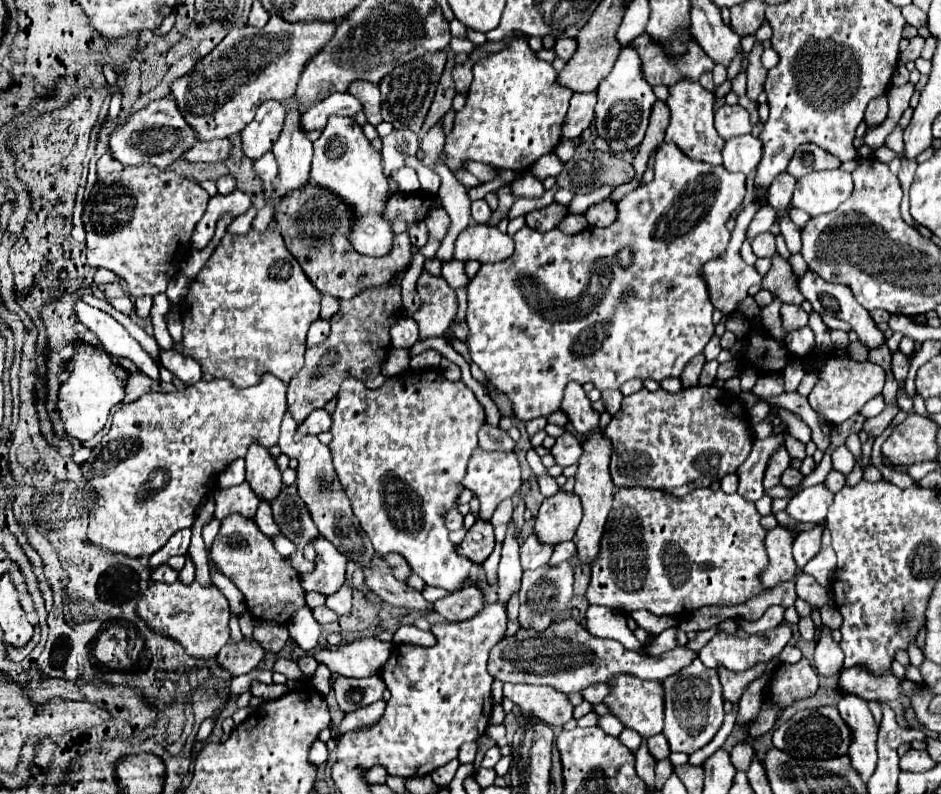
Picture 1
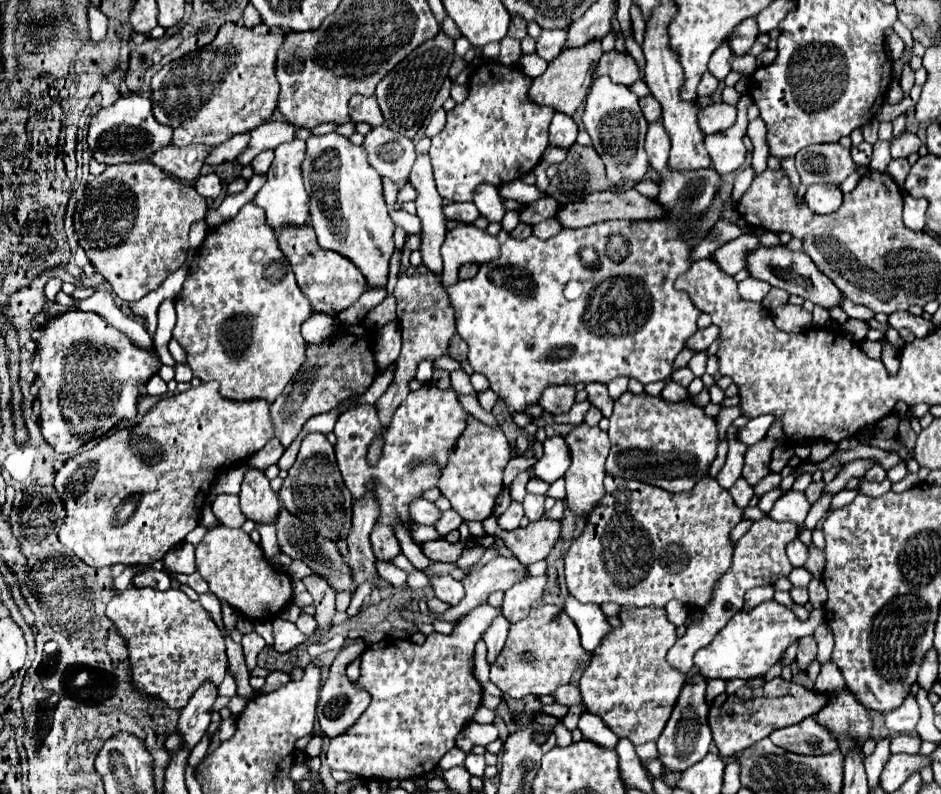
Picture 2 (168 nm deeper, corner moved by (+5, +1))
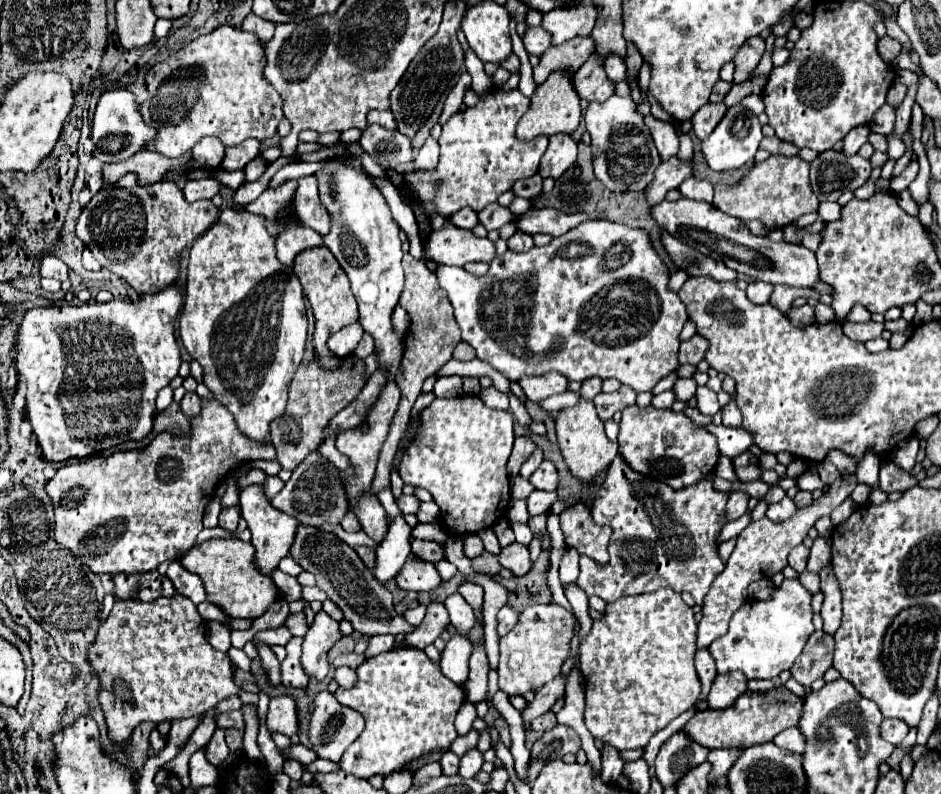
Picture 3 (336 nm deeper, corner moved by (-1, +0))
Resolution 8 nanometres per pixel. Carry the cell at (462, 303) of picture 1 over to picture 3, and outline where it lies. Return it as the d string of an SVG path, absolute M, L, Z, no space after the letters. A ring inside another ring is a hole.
M447 225L447 229L433 231L423 247L423 259L433 259L445 265L463 267L469 261L491 261L495 257L495 243L487 237L477 237L471 229Z

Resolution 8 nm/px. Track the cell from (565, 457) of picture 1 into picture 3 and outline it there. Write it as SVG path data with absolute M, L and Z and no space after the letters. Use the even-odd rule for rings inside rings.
M543 459L543 463L541 463L539 469L531 475L529 481L535 485L535 489L555 491L557 485L559 485L559 473L557 473L555 463L549 461L549 459Z

